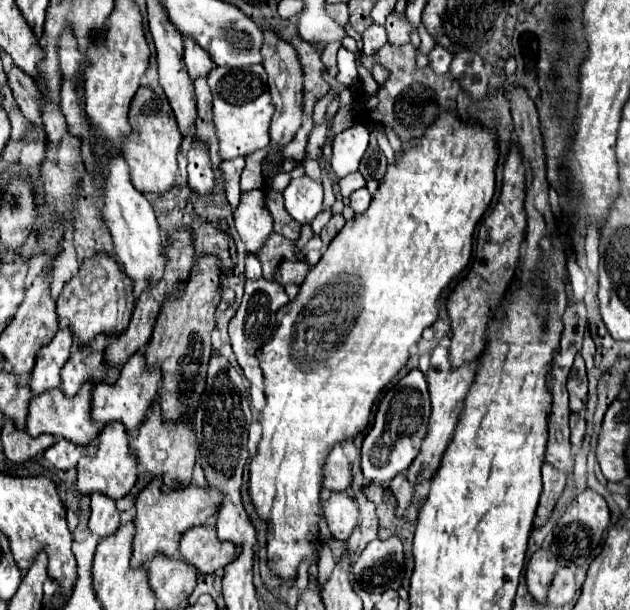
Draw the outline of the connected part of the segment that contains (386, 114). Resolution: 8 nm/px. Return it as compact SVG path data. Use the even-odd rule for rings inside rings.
M384 44L376 54L366 56L361 54L360 62L365 68L372 68L372 62L382 64L392 72L390 80L374 94L366 96L366 110L372 122L382 122L382 126L394 128L394 132L400 136L402 144L410 144L410 140L416 140L424 134L424 130L436 120L438 114L452 110L456 112L456 102L454 98L460 92L460 86L456 86L456 80L452 78L450 72L446 74L436 74L430 66L418 68L416 66L416 48L412 44L406 46L390 46Z

